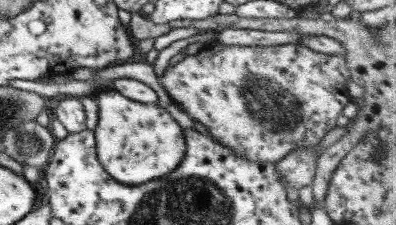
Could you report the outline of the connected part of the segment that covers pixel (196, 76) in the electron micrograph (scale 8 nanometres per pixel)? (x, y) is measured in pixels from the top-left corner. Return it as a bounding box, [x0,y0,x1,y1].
[158,43,352,164]

